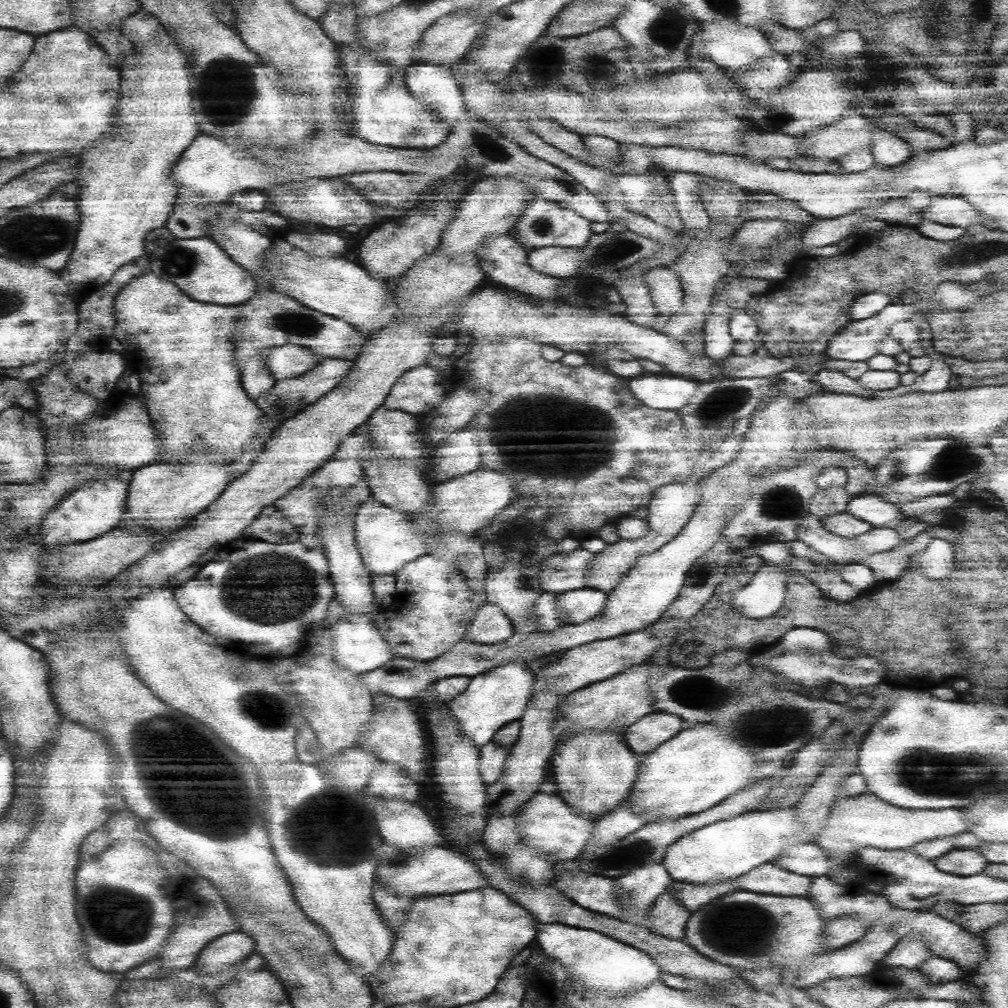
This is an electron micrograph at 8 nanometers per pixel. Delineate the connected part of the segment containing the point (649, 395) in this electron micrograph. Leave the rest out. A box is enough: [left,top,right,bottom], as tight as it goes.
[630,374,698,410]

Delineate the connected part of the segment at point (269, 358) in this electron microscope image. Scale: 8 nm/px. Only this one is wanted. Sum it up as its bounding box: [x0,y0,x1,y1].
[264,344,319,380]

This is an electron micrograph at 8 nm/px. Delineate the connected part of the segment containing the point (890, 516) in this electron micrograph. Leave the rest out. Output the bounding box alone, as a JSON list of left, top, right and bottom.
[847,494,900,526]

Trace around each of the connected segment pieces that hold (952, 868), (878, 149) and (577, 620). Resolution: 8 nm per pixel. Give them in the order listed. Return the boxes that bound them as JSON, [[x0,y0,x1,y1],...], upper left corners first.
[[932,850,989,876],[872,132,911,166],[556,586,607,624]]

